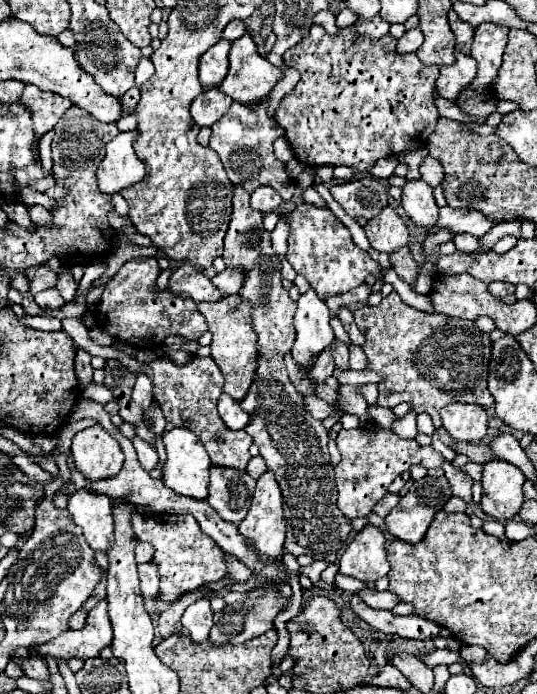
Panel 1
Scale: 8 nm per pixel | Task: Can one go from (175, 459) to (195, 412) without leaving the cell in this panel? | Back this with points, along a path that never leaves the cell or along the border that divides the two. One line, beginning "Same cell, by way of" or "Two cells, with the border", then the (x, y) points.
Two cells, with the border (166, 430), (174, 427), (186, 427), (187, 430), (195, 433), (202, 440), (207, 454), (210, 456), (212, 466)

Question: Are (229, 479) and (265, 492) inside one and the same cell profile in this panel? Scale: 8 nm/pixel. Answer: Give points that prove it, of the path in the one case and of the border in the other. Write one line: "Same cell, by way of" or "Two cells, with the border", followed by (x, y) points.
Two cells, with the border (237, 524), (239, 524), (239, 522), (242, 522), (246, 518), (255, 491), (256, 480)

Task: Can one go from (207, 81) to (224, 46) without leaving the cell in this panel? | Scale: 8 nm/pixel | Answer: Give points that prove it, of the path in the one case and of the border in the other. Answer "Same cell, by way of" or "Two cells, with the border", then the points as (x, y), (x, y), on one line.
Same cell, by way of (212, 79)

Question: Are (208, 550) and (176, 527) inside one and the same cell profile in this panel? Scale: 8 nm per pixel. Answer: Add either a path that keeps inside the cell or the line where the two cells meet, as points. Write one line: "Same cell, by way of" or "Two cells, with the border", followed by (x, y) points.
Same cell, by way of (204, 542)

